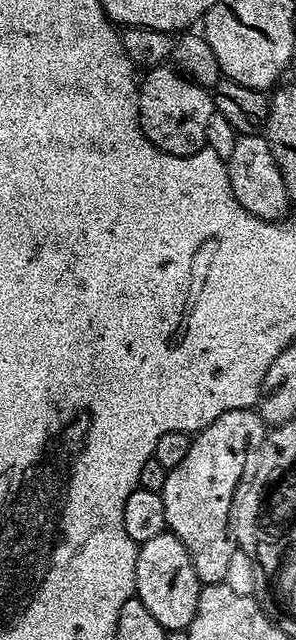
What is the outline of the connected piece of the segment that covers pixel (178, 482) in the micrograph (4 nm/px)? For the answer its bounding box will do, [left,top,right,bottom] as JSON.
[160,407,266,585]

